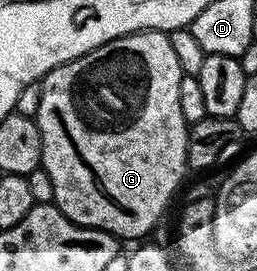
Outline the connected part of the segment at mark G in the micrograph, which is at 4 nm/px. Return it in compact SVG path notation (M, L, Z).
M141 30L138 34L127 34L123 38L115 38L88 54L82 54L71 62L53 68L41 79L41 108L37 115L41 132L41 152L43 160L41 168L49 172L49 180L53 180L54 205L59 207L64 216L76 226L85 226L88 230L104 230L120 240L139 238L147 234L159 222L163 209L171 202L175 189L183 182L183 173L188 173L187 164L187 132L189 124L185 116L181 116L181 80L185 77L181 64L177 64L177 55L173 52L170 37L161 30Z

